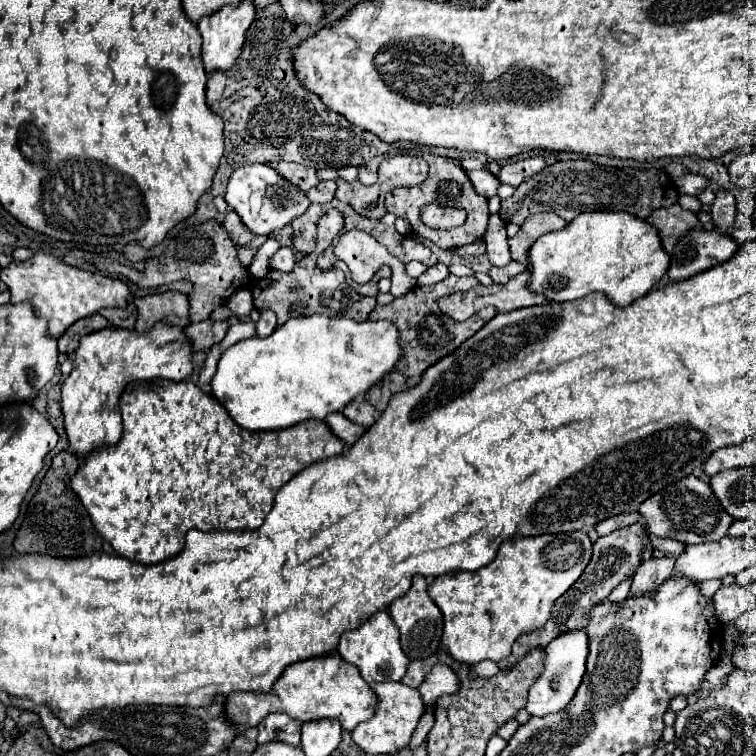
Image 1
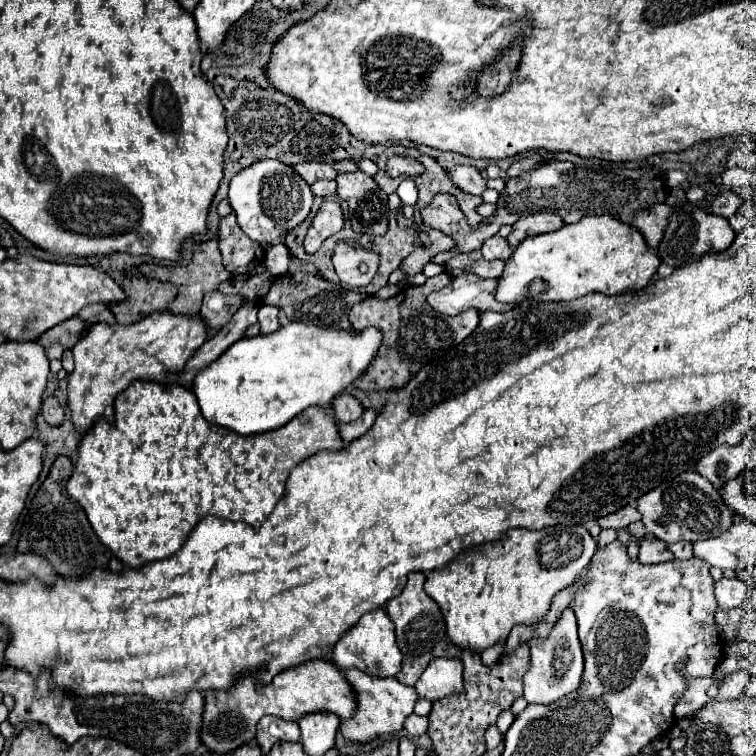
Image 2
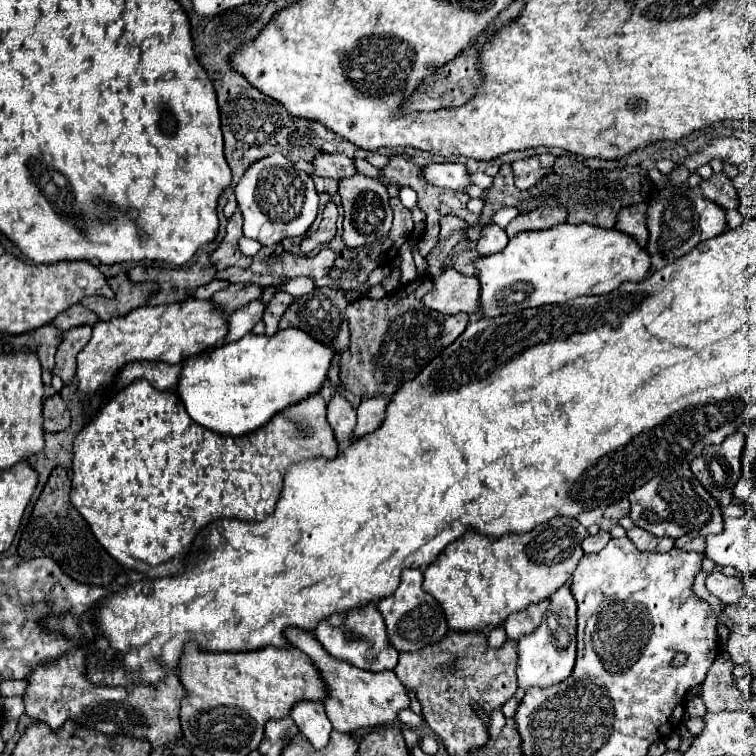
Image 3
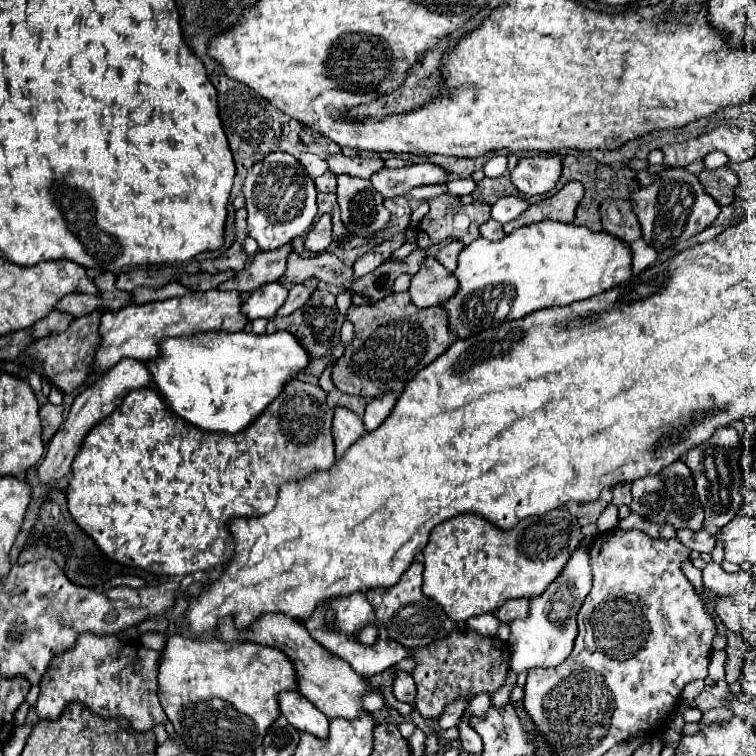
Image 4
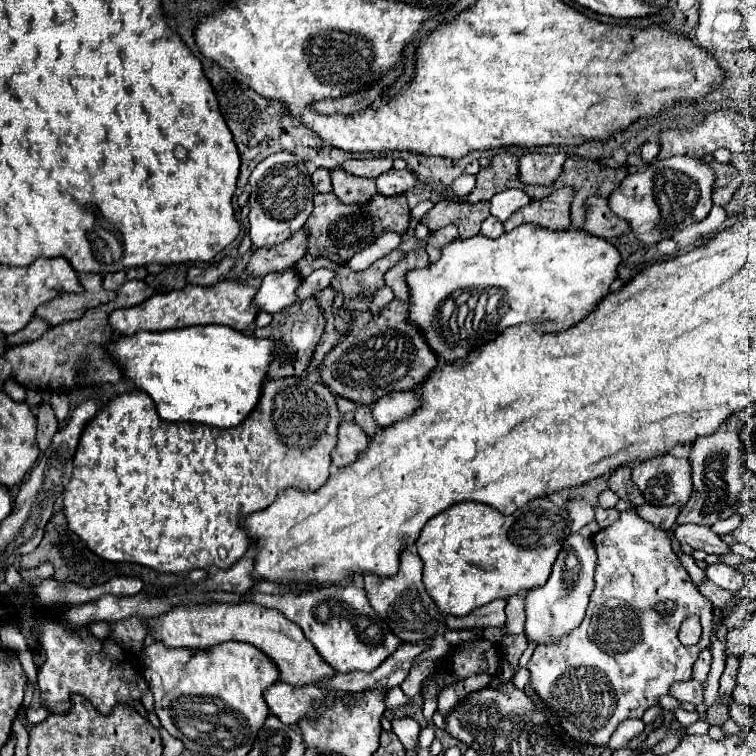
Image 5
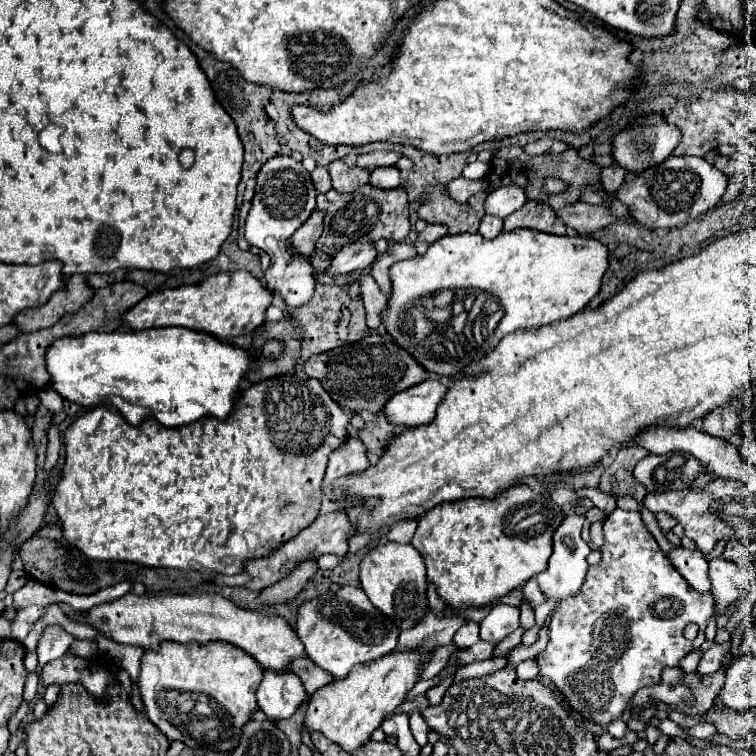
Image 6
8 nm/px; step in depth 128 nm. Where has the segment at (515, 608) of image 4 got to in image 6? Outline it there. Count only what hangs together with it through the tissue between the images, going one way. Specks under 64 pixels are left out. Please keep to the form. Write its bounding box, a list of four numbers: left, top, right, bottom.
[398,614,468,652]

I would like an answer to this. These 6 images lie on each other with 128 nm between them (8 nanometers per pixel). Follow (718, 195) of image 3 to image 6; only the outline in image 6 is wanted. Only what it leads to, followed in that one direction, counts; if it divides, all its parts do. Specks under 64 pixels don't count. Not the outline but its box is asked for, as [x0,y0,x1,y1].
[714,152,752,202]

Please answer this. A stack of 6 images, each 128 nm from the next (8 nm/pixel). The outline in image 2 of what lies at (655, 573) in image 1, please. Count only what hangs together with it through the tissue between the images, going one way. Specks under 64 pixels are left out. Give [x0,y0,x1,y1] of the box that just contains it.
[640,540,674,564]

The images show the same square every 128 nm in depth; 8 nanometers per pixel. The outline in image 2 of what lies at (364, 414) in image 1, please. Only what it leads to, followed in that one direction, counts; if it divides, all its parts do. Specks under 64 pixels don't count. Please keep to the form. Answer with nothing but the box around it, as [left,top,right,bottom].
[332,392,364,422]

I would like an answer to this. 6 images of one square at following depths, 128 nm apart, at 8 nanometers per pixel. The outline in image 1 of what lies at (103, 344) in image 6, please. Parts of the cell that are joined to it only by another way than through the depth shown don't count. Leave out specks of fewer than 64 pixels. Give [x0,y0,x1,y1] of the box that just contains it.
[211,314,404,430]

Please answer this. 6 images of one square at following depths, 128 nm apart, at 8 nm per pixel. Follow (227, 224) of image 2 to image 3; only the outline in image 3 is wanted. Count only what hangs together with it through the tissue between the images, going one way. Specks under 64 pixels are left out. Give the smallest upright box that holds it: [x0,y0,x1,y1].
[212,210,252,270]

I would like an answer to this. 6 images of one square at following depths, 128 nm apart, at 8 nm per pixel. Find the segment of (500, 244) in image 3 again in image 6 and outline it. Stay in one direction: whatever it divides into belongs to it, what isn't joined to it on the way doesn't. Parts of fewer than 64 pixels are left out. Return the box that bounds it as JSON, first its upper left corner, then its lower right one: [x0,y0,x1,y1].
[478,216,502,238]

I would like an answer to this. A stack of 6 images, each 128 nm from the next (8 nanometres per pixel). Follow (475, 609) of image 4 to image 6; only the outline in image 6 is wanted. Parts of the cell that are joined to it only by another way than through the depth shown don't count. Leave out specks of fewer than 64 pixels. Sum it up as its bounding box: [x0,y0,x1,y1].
[412,484,564,608]

